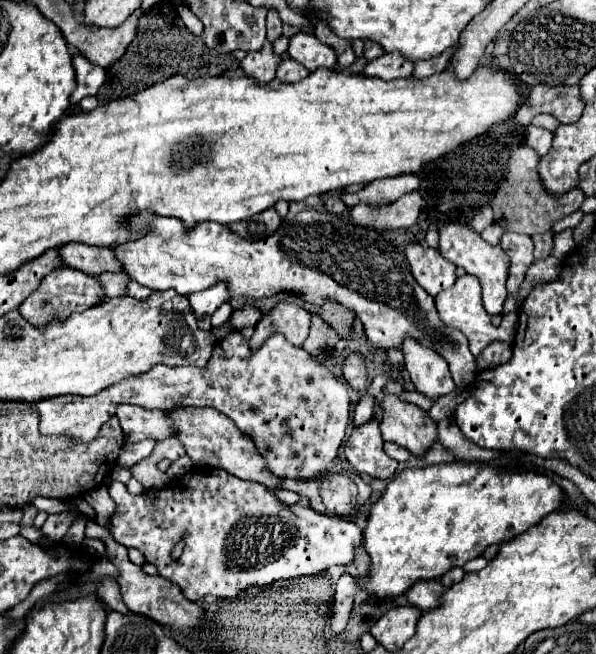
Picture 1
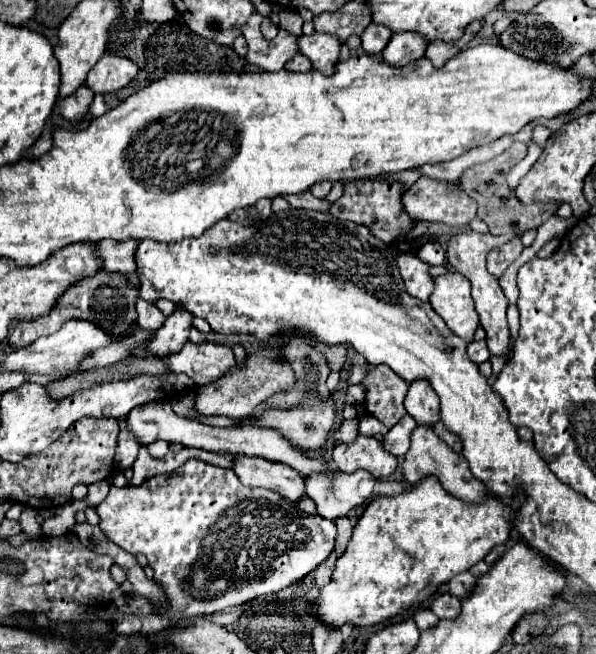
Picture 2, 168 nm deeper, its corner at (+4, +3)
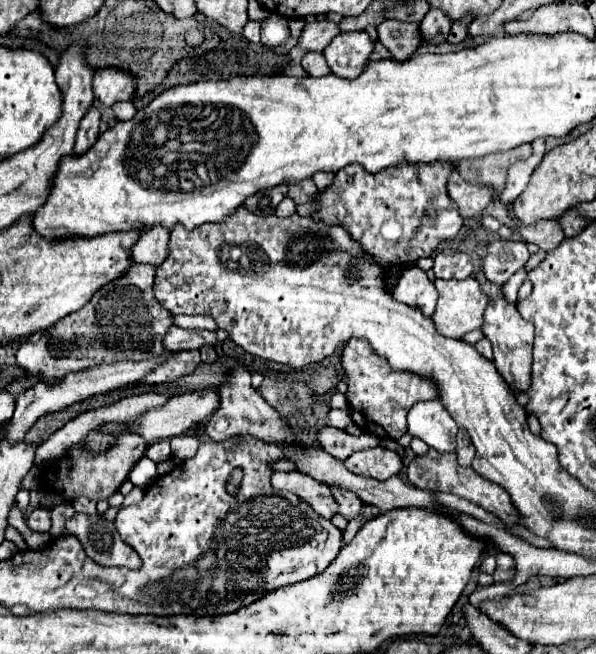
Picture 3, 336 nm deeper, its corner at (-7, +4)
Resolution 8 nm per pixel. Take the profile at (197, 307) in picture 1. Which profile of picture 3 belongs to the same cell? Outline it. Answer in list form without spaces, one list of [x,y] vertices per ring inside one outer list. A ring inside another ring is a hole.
[[[155,356],[153,360],[143,360],[143,362],[117,362],[117,364],[107,364],[107,366],[101,366],[101,368],[93,368],[93,370],[87,370],[87,372],[77,372],[77,374],[69,374],[65,376],[65,380],[61,380],[59,384],[35,384],[31,386],[29,390],[25,390],[23,394],[17,396],[17,408],[15,408],[15,414],[11,418],[11,426],[7,426],[5,430],[5,438],[9,444],[17,444],[17,442],[23,442],[27,430],[45,414],[49,412],[59,412],[59,410],[65,410],[67,406],[75,404],[75,402],[81,402],[85,398],[91,398],[95,394],[105,394],[109,390],[117,390],[121,386],[127,386],[127,384],[133,384],[137,382],[139,378],[143,378],[147,372],[151,372],[157,364],[161,364],[165,358],[163,356]]]

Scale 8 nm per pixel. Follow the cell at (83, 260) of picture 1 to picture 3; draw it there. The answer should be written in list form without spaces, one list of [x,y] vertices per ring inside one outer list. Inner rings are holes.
[[[151,228],[143,232],[139,242],[133,246],[133,262],[159,266],[167,258],[169,232],[167,228]]]

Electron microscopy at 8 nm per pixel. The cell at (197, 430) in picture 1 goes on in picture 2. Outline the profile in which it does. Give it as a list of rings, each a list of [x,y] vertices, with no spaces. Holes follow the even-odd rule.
[[[234,457],[234,473],[246,487],[264,487],[278,491],[290,501],[304,497],[304,479],[296,469],[280,465],[276,461],[264,461],[262,457]]]

